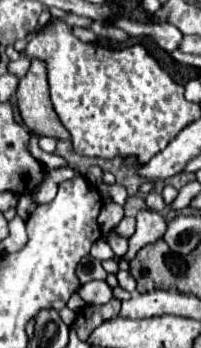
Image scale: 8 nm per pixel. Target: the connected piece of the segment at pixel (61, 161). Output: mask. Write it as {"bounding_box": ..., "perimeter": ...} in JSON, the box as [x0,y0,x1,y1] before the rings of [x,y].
{"bounding_box":[30,135,68,169],"perimeter":[[[32,135],[32,139],[30,139],[30,151],[32,151],[32,155],[34,155],[40,163],[44,163],[46,169],[58,169],[58,167],[68,165],[64,157],[56,155],[56,153],[44,153],[44,151],[38,147],[38,137],[36,137],[36,135]]]}

